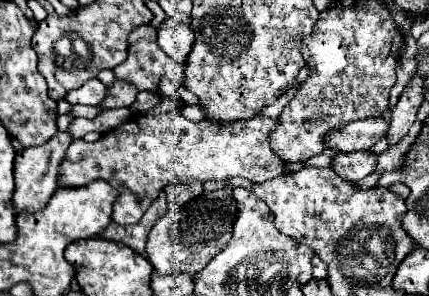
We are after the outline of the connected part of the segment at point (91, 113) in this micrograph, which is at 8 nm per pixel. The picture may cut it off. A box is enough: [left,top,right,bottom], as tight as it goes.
[72,106,104,120]

